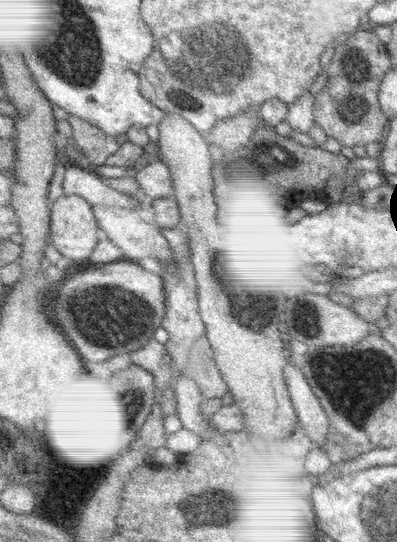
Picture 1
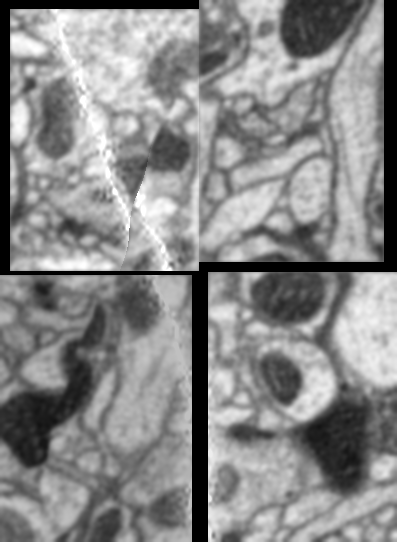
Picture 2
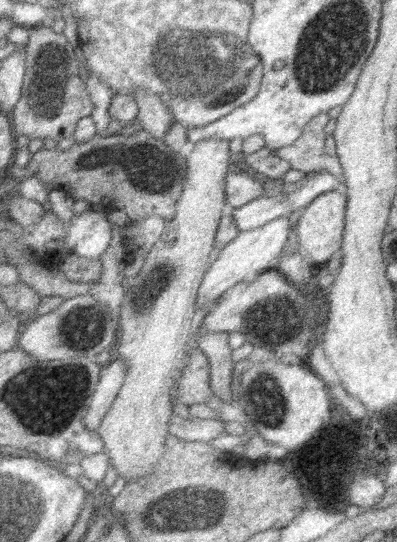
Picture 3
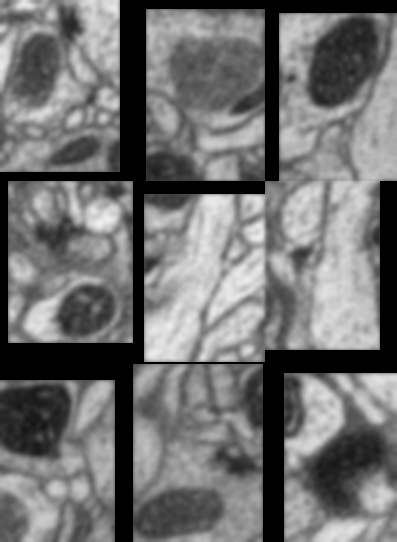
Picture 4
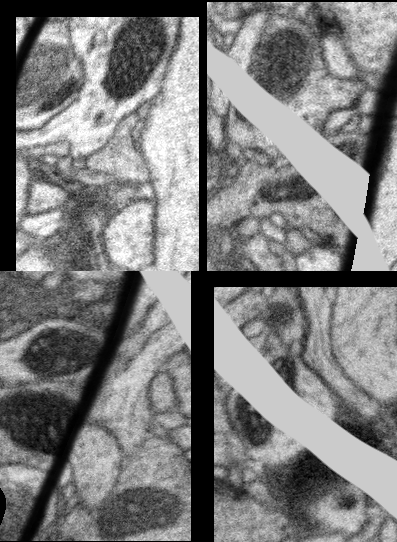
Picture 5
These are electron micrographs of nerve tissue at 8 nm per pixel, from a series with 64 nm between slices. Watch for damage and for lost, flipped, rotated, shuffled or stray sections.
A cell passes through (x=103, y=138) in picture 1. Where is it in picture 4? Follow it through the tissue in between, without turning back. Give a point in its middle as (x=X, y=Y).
(x=327, y=166)

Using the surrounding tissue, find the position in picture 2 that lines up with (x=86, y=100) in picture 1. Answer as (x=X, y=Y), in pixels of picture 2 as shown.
(x=299, y=67)

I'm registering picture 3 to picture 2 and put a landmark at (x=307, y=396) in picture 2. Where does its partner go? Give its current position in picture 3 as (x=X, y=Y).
(x=296, y=423)

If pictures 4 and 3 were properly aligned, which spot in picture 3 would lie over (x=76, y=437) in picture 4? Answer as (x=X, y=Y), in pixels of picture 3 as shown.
(x=94, y=419)

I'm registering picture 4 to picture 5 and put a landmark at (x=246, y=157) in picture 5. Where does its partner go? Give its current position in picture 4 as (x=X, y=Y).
(x=20, y=130)

